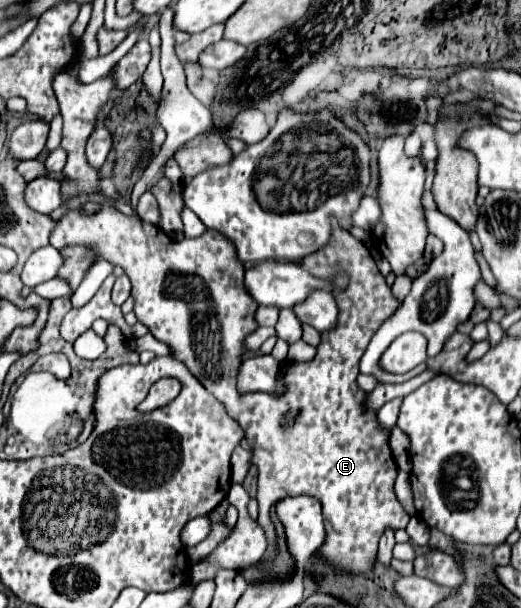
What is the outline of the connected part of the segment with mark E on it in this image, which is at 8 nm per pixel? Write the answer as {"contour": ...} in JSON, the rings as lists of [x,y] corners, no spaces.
{"contour":[[[111,203],[99,205],[101,209],[91,215],[81,213],[81,207],[69,209],[69,213],[65,213],[51,231],[49,243],[55,249],[63,249],[75,243],[91,245],[101,259],[107,259],[125,269],[133,283],[131,297],[135,299],[133,313],[137,315],[137,321],[143,323],[157,341],[165,343],[171,351],[171,357],[181,361],[199,379],[199,383],[225,405],[227,413],[243,427],[245,437],[253,447],[253,463],[259,467],[259,513],[269,513],[269,507],[275,501],[285,499],[289,495],[311,493],[313,497],[319,497],[323,505],[327,541],[317,553],[337,567],[355,573],[367,571],[369,565],[377,559],[377,545],[385,527],[393,525],[393,529],[405,529],[405,525],[409,523],[409,517],[393,491],[397,465],[389,449],[389,433],[377,427],[375,413],[363,409],[365,391],[361,391],[355,381],[359,375],[357,365],[367,349],[367,343],[381,327],[385,317],[393,315],[393,309],[401,305],[391,295],[391,287],[387,287],[385,277],[379,273],[371,253],[359,239],[341,229],[341,225],[333,225],[333,239],[323,249],[317,249],[315,253],[307,255],[301,263],[305,265],[305,269],[309,269],[309,273],[319,277],[331,277],[333,269],[345,269],[351,275],[349,287],[345,291],[335,293],[335,301],[339,307],[337,329],[333,329],[333,333],[321,335],[321,345],[317,347],[317,355],[313,361],[289,363],[281,369],[279,375],[289,387],[283,397],[273,397],[265,393],[239,393],[237,373],[245,355],[245,337],[258,328],[254,319],[258,304],[245,289],[245,265],[237,259],[237,249],[233,241],[229,241],[219,231],[211,229],[207,229],[205,235],[197,239],[185,237],[183,241],[173,241],[161,227],[145,223],[135,215],[123,215]]]}

